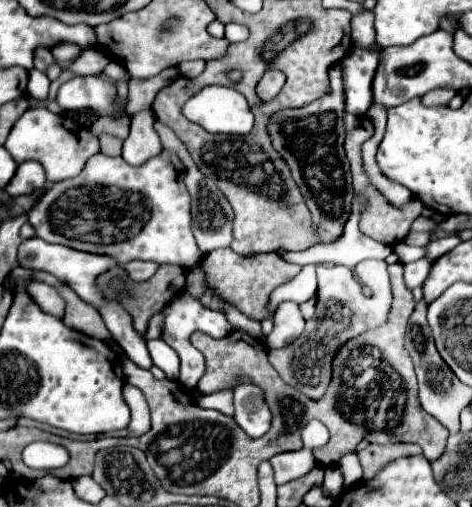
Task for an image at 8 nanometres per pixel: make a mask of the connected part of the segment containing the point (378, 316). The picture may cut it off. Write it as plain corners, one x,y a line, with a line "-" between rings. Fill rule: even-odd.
360,261
356,267
319,265
317,269
316,313
306,321
302,335
282,349
270,349
268,359
278,375
306,397
318,401
332,381
334,355
354,337
384,325
390,311
390,281
386,261

